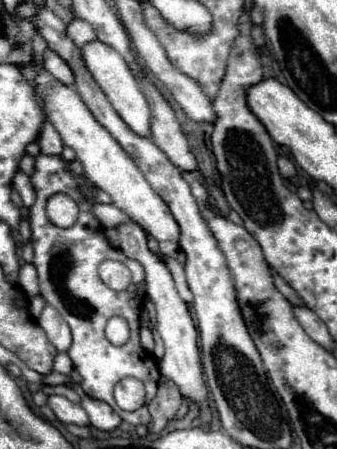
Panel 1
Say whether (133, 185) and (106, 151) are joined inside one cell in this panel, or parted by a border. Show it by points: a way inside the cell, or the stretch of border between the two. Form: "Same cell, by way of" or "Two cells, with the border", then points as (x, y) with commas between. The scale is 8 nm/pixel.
Same cell, by way of (124, 168)

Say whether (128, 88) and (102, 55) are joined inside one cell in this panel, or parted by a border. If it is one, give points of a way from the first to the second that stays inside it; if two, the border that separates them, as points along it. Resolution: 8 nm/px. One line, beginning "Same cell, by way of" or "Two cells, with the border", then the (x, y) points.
Same cell, by way of (118, 72)

